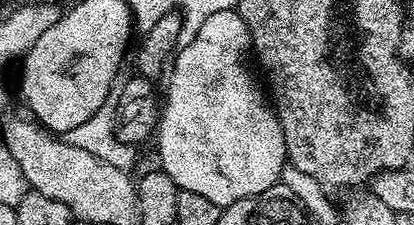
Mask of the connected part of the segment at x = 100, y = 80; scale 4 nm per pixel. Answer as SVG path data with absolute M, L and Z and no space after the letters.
M131 18L68 19L59 21L28 50L22 60L20 91L28 102L31 114L40 125L52 133L77 129L101 108L108 94L114 91L112 82L124 63L124 50L134 32Z

